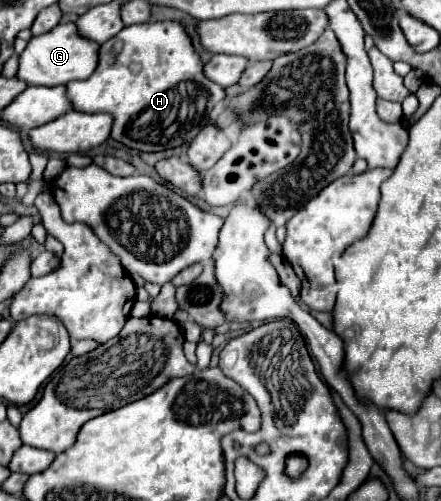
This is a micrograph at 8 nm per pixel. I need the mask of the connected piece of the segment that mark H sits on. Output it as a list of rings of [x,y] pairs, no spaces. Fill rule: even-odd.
[[[149,21],[121,29],[115,37],[99,47],[99,63],[85,81],[69,81],[65,85],[71,107],[81,113],[109,113],[113,117],[111,139],[145,153],[165,151],[191,143],[191,139],[207,125],[209,97],[223,99],[223,89],[201,73],[201,59],[191,47],[191,39],[177,21]]]

